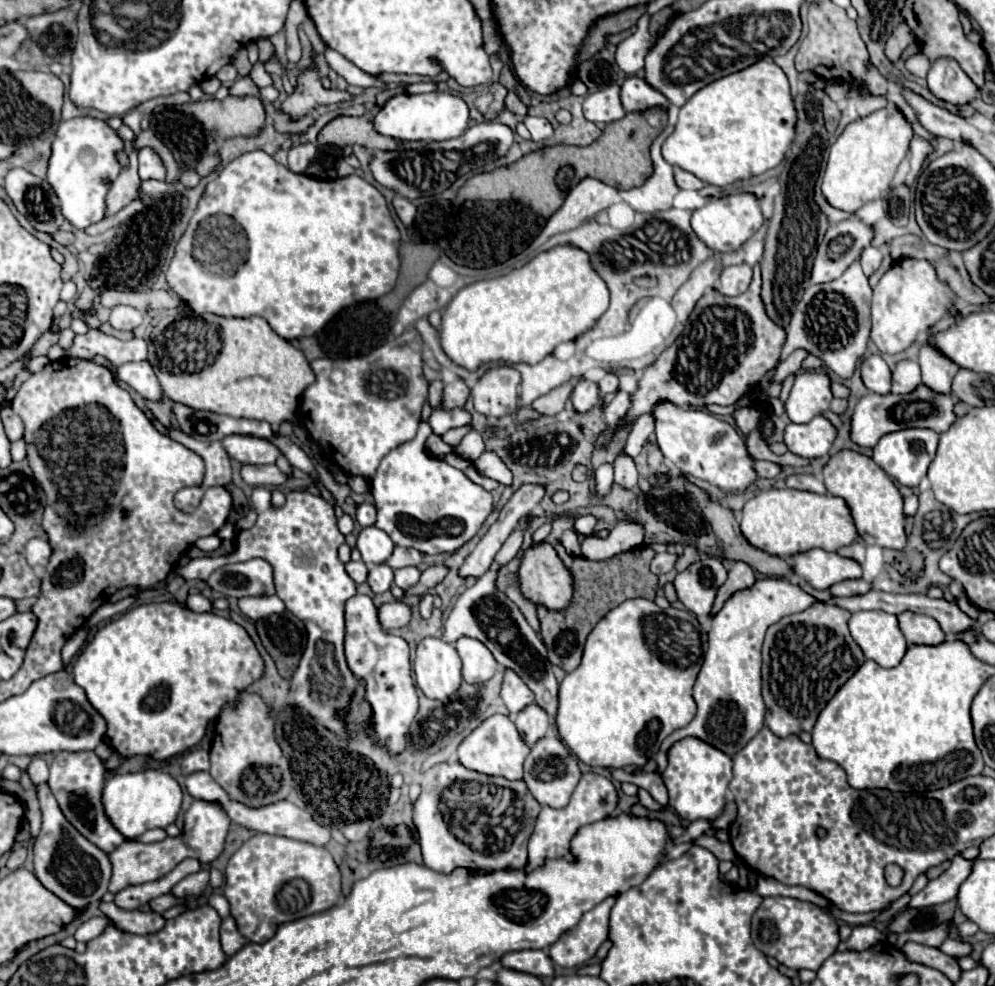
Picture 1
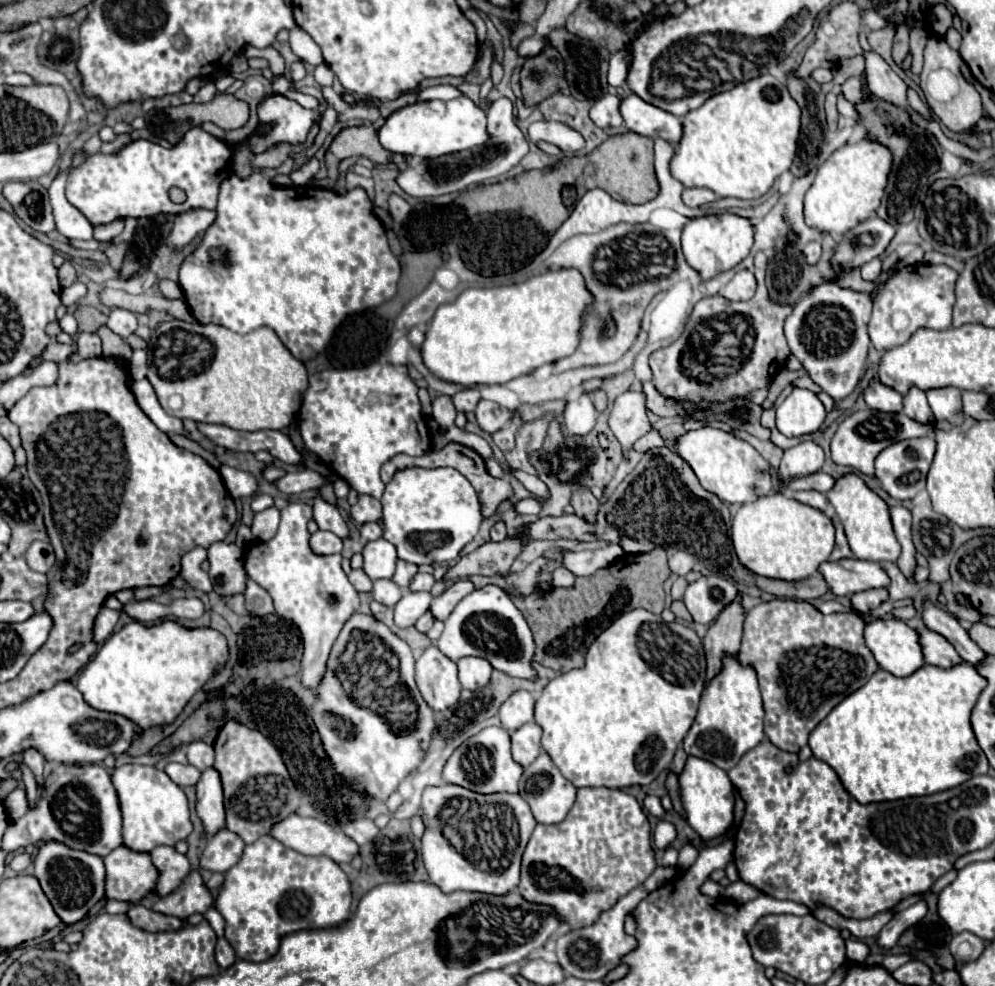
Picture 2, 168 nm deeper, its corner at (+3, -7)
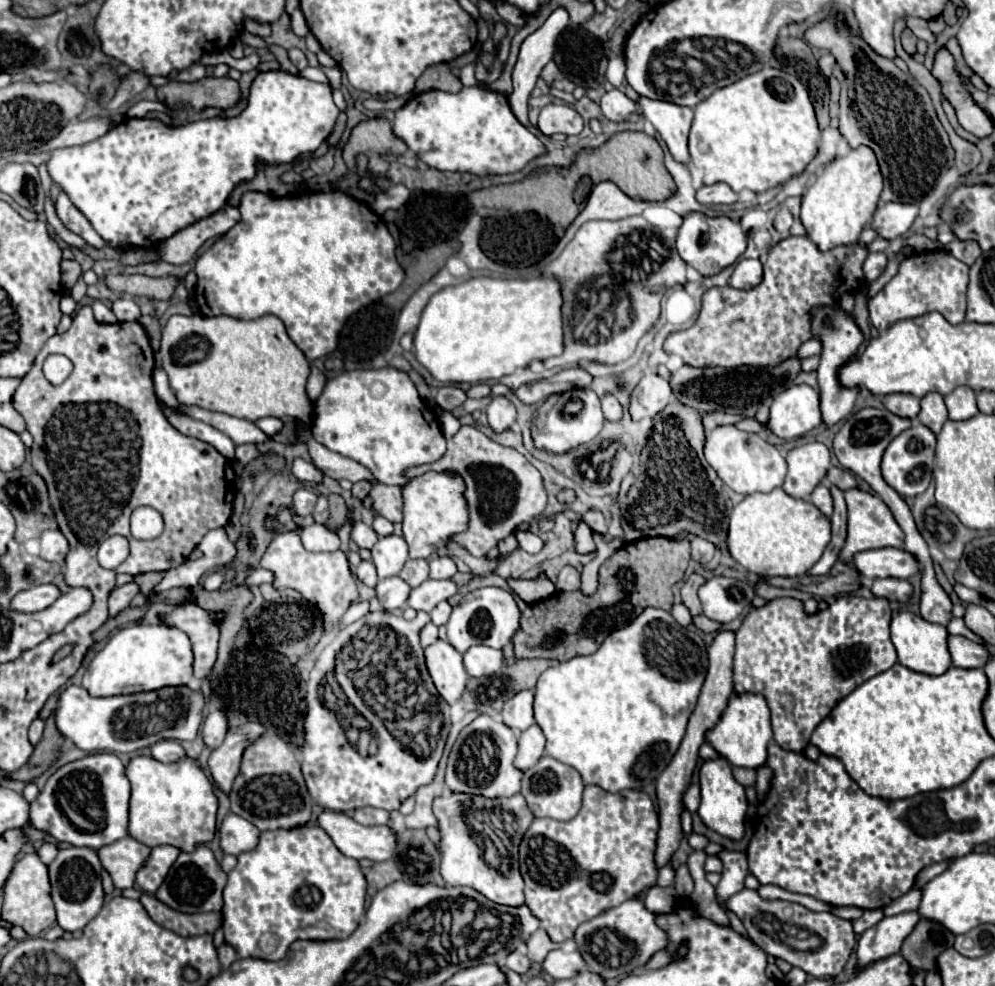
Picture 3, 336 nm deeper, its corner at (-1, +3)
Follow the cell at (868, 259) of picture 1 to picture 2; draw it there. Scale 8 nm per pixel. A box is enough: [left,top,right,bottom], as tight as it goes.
[861,259,881,281]

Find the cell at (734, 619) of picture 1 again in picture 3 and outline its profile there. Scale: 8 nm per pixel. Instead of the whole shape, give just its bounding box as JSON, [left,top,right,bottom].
[705,693,773,769]

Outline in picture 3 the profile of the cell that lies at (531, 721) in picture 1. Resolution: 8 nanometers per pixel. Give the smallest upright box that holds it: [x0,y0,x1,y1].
[515,725,545,771]

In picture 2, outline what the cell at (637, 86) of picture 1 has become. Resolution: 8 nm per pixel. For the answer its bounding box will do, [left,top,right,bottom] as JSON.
[621,95,683,147]

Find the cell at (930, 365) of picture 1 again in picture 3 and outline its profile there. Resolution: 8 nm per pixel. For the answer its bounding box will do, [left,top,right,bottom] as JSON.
[943,387,979,421]

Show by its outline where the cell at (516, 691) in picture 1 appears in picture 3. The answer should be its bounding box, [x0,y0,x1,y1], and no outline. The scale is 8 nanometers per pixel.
[503,691,535,729]

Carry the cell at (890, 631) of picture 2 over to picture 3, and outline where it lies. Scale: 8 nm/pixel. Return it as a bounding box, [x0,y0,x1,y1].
[889,611,951,675]

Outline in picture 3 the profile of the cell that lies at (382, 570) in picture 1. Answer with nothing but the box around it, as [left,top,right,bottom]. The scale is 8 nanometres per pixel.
[375,577,411,611]

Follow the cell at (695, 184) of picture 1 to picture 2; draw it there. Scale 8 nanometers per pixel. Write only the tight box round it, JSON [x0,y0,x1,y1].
[683,189,717,207]

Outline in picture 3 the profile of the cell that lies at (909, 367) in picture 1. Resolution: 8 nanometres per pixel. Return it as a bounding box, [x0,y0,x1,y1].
[917,393,947,433]

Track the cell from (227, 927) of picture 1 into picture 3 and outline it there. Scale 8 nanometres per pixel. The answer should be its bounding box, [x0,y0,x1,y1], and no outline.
[217,943,237,969]

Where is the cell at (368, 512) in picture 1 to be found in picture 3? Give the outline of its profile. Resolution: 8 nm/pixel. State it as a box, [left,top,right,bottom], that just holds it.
[373,517,393,537]

